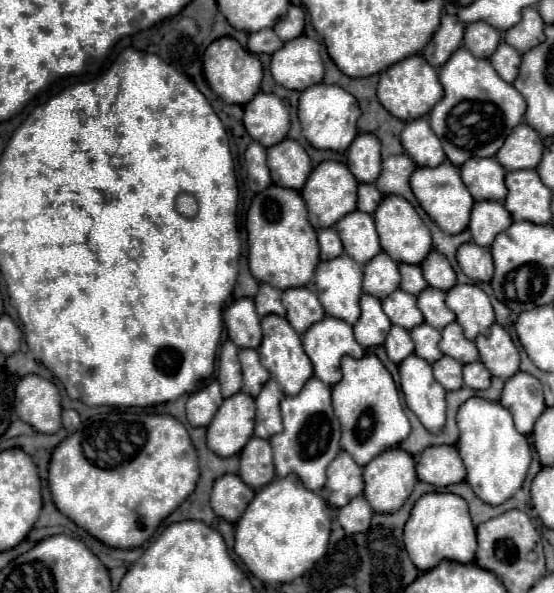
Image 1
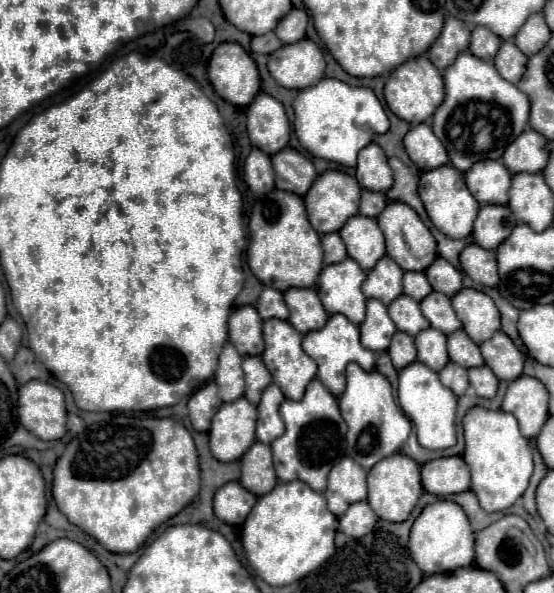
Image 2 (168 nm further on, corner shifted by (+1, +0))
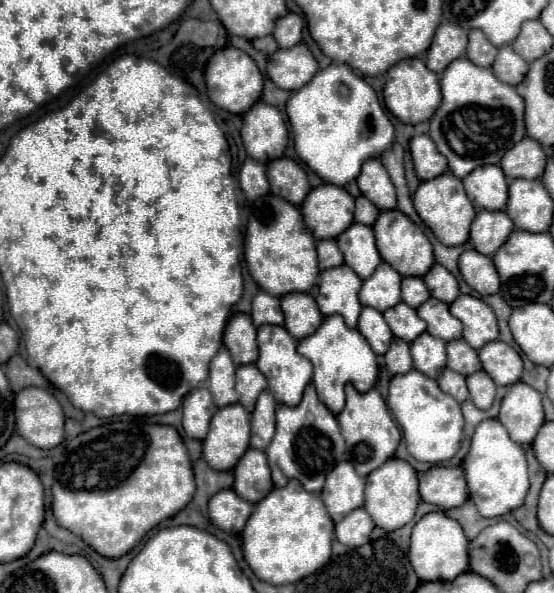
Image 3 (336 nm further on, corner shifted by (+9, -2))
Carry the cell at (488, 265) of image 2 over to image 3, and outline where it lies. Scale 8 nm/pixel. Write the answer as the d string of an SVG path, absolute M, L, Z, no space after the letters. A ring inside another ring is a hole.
M466 250L460 256L460 274L478 294L496 294L500 288L500 276L490 256L484 256L476 250Z

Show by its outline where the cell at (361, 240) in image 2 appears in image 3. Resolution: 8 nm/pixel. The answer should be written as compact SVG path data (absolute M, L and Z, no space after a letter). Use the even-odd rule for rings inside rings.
M352 224L348 230L344 230L338 238L338 248L344 254L344 262L362 278L366 280L372 276L376 266L382 262L376 244L374 244L374 232L372 228L364 224Z

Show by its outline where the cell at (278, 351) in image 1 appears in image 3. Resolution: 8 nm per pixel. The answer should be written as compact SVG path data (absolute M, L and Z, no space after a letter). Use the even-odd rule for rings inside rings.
M266 324L258 328L258 346L260 346L260 358L256 366L268 380L268 392L272 392L272 396L276 396L280 404L286 406L300 404L304 388L312 380L312 362L298 354L296 338L292 338L284 326Z

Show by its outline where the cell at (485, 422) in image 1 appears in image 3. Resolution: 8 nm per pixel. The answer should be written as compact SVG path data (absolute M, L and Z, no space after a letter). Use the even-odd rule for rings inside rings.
M484 420L476 426L476 432L472 436L472 442L470 442L470 450L468 450L468 456L464 458L462 462L462 468L464 468L464 474L466 474L466 482L468 482L468 490L470 490L470 500L476 504L478 512L484 516L484 518L498 518L498 516L504 516L516 508L520 508L524 504L524 498L526 498L526 492L530 488L530 482L528 482L528 470L526 470L526 456L524 456L524 450L520 444L516 444L510 436L508 436L508 430L498 422L498 420Z

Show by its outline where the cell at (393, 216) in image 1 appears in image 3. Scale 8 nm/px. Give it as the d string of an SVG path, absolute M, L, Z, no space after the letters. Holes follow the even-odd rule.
M400 210L380 212L380 216L378 216L378 220L372 228L374 228L374 234L376 234L376 246L378 246L382 260L392 264L392 268L396 268L396 272L400 272L402 276L424 276L432 268L434 254L432 254L430 240Z

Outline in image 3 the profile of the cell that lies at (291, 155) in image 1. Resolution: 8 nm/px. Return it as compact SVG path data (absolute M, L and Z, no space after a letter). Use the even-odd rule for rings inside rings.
M290 158L272 160L272 164L268 164L268 180L270 192L288 200L294 206L300 206L310 192L306 172Z

